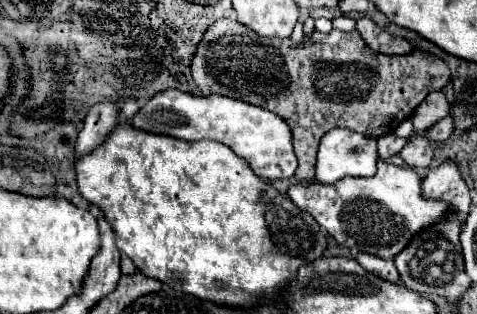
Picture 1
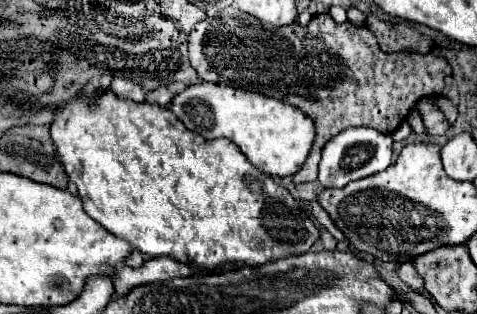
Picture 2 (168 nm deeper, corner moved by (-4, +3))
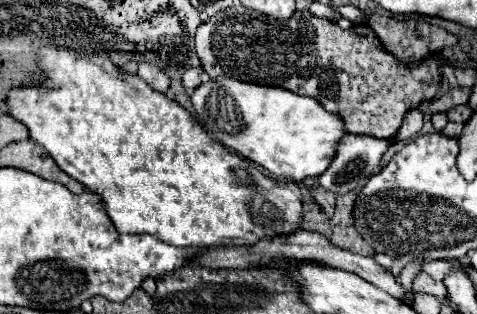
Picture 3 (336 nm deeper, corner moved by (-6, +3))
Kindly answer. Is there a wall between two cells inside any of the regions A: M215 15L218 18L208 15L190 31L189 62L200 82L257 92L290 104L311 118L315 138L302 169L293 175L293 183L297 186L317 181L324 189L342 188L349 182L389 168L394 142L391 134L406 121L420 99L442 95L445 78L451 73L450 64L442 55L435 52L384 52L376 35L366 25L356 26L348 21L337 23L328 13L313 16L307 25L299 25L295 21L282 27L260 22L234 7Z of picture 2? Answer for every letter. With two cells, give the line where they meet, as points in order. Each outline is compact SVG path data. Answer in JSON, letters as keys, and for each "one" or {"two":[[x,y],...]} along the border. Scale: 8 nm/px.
{"A":{"two":[[390,135],[366,125],[341,129],[321,150],[317,180]]}}

